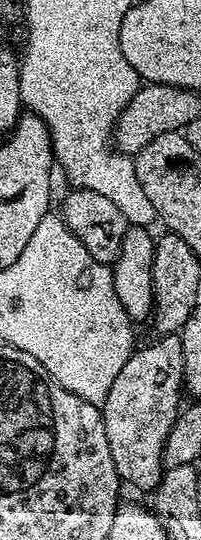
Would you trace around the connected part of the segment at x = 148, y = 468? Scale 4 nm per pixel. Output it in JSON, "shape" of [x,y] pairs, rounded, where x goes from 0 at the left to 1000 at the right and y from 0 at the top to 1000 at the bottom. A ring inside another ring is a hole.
{"shape":[[[851,617],[771,630],[672,648],[617,683],[597,683],[577,706],[557,706],[557,720],[537,720],[537,735],[498,750],[517,802],[537,802],[537,831],[557,831],[592,889],[726,913],[761,911],[806,889],[816,824],[886,770],[900,739],[915,739],[900,626]]]}

